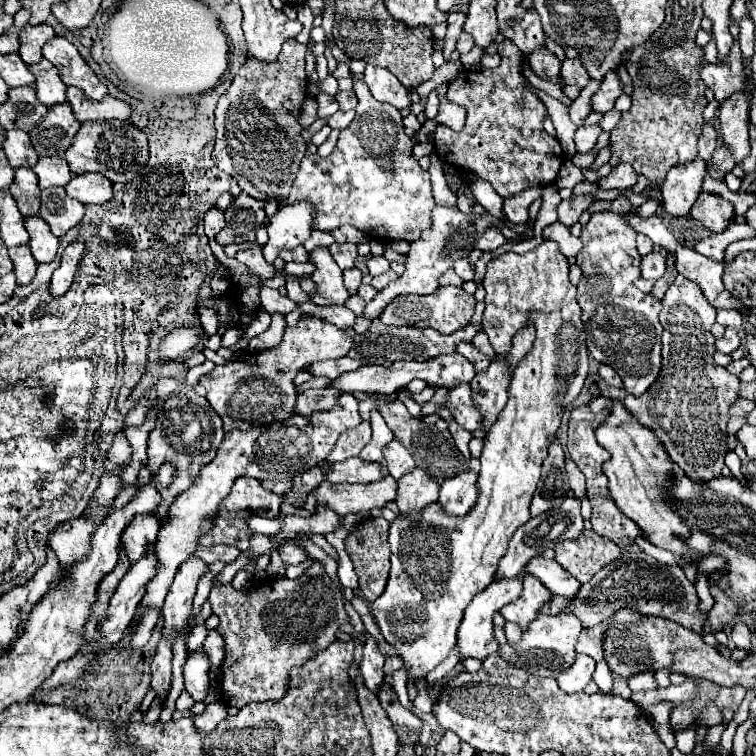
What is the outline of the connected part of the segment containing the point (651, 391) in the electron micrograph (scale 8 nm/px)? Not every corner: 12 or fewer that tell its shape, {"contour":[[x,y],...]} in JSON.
{"contour":[[678,274],[662,372],[626,410],[692,480],[720,474],[740,380],[714,366],[716,308]]}

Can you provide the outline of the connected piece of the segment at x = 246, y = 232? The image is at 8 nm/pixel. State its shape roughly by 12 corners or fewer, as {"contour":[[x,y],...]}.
{"contour":[[240,192],[224,210],[218,244],[252,236],[264,220],[264,202]]}

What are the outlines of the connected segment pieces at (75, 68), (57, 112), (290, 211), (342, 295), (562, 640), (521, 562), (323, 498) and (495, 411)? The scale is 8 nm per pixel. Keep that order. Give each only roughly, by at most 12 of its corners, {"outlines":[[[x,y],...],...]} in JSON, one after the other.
{"outlines":[[[54,36],[42,52],[66,86],[92,100],[106,86],[82,60],[76,46]],[[70,104],[30,130],[38,156],[64,156],[78,130]],[[280,208],[268,224],[262,246],[268,264],[282,250],[304,244],[314,208]],[[314,248],[308,296],[318,306],[344,306],[342,270],[328,248]],[[536,616],[498,654],[532,676],[574,664],[580,620]],[[580,500],[530,518],[510,538],[494,580],[582,530]],[[396,480],[370,484],[322,482],[316,504],[340,516],[384,508]],[[496,358],[470,382],[472,402],[490,430],[508,400],[508,366]]]}

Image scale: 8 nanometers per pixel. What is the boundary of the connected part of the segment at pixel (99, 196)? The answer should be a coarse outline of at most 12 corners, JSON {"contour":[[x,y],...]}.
{"contour":[[96,172],[72,176],[64,188],[82,204],[104,204],[112,182]]}

